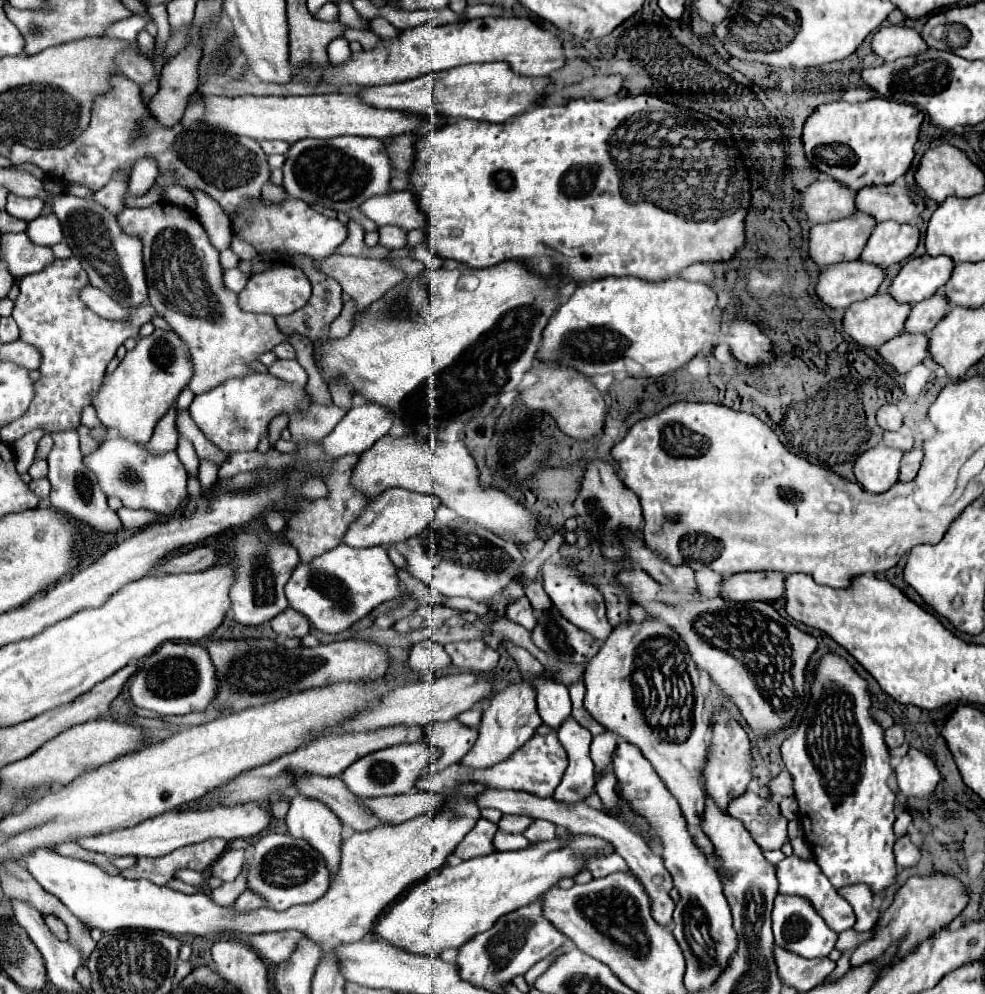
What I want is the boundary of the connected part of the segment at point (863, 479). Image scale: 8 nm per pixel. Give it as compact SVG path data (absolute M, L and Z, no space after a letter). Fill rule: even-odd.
M877 446L873 450L867 450L857 462L855 462L855 476L859 484L867 492L881 494L889 490L899 480L899 466L901 466L901 450Z

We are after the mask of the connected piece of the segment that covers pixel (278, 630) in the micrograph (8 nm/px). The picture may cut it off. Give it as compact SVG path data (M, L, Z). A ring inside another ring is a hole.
M287 608L283 614L273 618L271 628L277 636L283 636L283 638L303 638L311 630L307 618L303 614L297 614L291 608Z

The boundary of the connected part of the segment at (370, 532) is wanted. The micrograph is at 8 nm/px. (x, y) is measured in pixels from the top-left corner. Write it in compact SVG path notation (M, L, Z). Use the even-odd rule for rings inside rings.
M389 488L381 492L363 514L349 526L343 542L353 548L369 548L369 546L389 546L397 542L405 542L417 534L421 534L433 520L439 500L431 494L419 494L405 488Z

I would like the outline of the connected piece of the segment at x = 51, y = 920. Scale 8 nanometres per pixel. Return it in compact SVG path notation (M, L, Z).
M43 916L45 924L49 926L49 930L59 938L59 940L67 940L67 926L57 918L57 916Z

